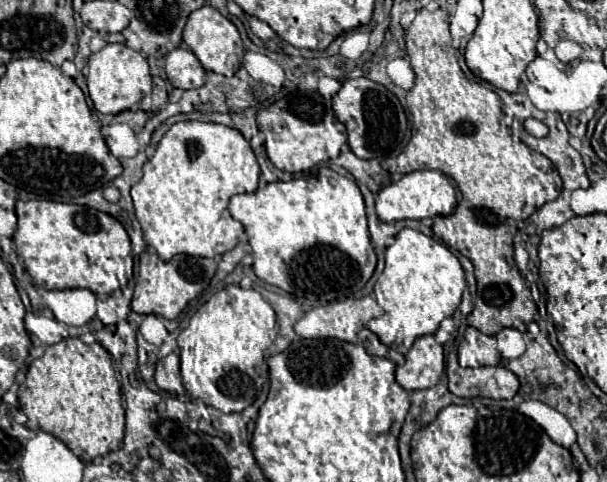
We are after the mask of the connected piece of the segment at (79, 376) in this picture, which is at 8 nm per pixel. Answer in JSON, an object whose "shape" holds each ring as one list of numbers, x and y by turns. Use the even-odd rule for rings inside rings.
{"shape":[[65,338,53,346,47,346,45,354,31,362,27,370,27,380,19,386,21,412,27,416,27,428,47,430,55,434,61,442,67,442,79,458,91,462,97,456,111,454,123,446,125,436,125,404,121,396,121,386,111,366,109,352,99,344,83,344,81,338]]}

